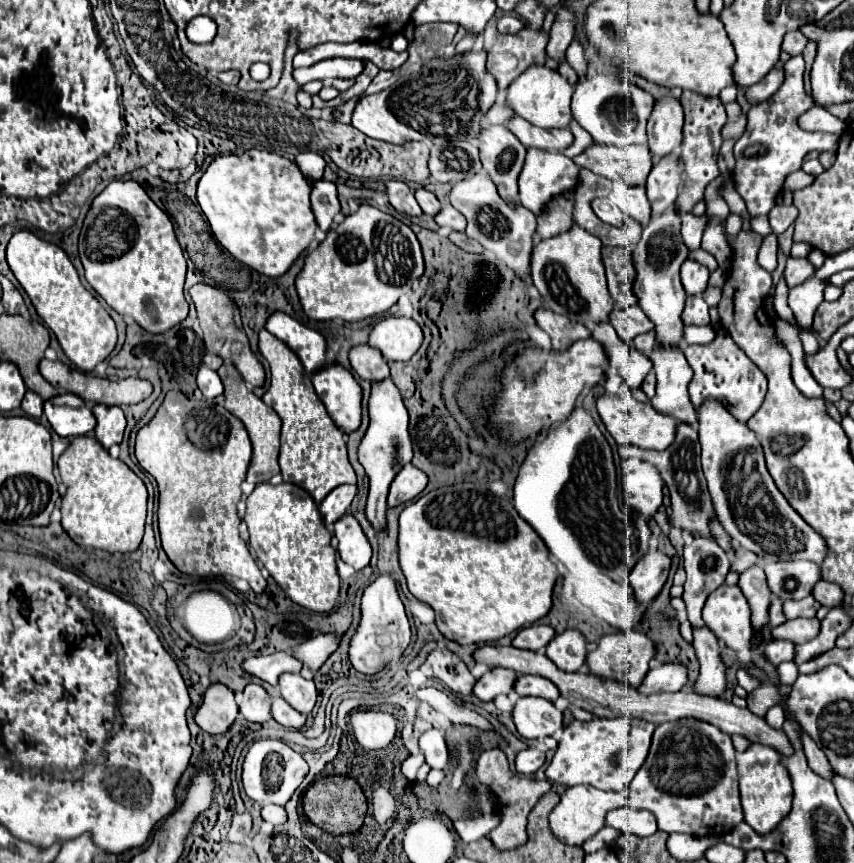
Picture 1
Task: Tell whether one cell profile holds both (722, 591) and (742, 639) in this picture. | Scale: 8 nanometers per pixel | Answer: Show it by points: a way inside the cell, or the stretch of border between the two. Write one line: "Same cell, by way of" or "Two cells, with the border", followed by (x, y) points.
Same cell, by way of (716, 597), (734, 618), (740, 639)

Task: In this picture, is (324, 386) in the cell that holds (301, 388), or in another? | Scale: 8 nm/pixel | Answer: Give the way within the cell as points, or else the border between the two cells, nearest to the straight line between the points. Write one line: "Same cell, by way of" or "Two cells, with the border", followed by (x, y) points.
Two cells, with the border (310, 375), (310, 381), (312, 381), (312, 385), (315, 387), (315, 392), (325, 405), (331, 420), (346, 435)

